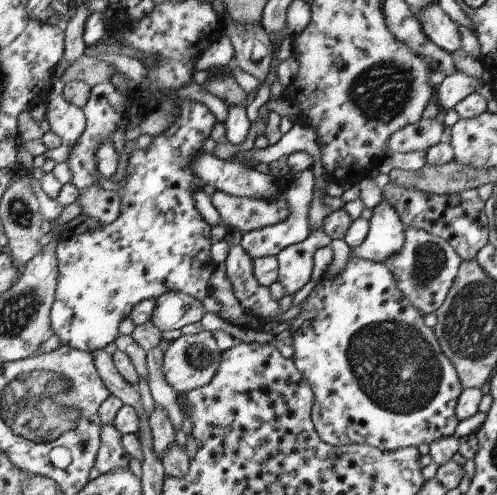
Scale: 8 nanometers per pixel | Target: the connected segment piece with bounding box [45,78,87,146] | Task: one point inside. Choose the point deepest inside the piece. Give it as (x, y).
(68, 121)

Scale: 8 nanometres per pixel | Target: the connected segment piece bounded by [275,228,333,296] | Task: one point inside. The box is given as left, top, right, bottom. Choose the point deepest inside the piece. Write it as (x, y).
(295, 262)

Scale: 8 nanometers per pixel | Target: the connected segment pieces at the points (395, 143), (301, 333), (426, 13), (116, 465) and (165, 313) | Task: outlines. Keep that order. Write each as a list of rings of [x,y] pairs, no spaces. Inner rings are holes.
[[[423,117],[418,122],[394,132],[387,140],[386,152],[391,155],[395,152],[413,154],[416,150],[427,151],[444,139],[444,128],[445,125],[435,118]]]
[[[350,255],[345,269],[340,274],[329,278],[326,272],[327,270],[301,303],[300,312],[290,321],[303,322],[301,326],[298,326],[298,330],[292,333],[293,343],[291,345],[294,354],[291,359],[295,361],[296,368],[303,373],[304,378],[314,390],[314,406],[316,408],[312,414],[316,412],[316,428],[318,428],[319,436],[324,436],[324,440],[328,440],[328,444],[336,444],[336,446],[364,442],[364,444],[372,444],[374,448],[379,448],[381,451],[395,451],[406,447],[417,447],[420,444],[431,445],[441,438],[454,437],[459,423],[458,417],[455,415],[455,406],[464,388],[452,361],[448,360],[441,351],[435,332],[424,323],[424,315],[416,310],[416,307],[412,306],[412,303],[399,291],[396,278],[388,266],[384,263]]]
[[[438,3],[416,12],[426,38],[449,53],[463,48],[459,26],[442,11]]]
[[[114,424],[102,426],[102,446],[95,458],[96,470],[102,475],[129,467],[129,455],[124,451],[123,435]]]
[[[180,291],[164,293],[156,299],[151,321],[161,330],[174,330],[198,322],[206,313],[202,301]]]

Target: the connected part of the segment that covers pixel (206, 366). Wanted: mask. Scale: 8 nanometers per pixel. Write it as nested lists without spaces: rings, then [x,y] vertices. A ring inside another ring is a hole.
[[[202,331],[195,335],[182,335],[172,341],[164,352],[162,372],[166,382],[178,394],[186,394],[198,387],[203,387],[216,376],[222,364],[223,352],[218,349],[216,340],[210,331]]]

